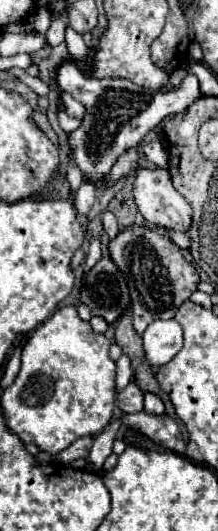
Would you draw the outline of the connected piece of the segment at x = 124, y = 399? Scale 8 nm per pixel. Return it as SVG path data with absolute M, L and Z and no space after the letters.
M131 379L131 383L117 393L117 401L119 401L119 409L123 413L139 413L143 411L143 389L135 383L135 379Z

